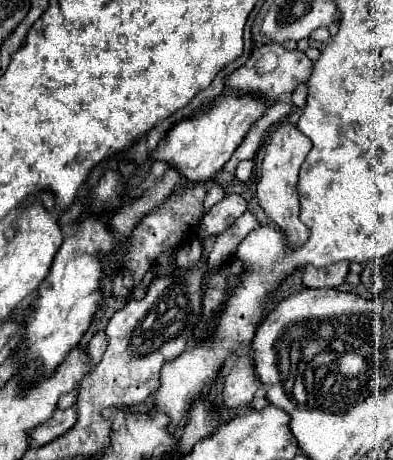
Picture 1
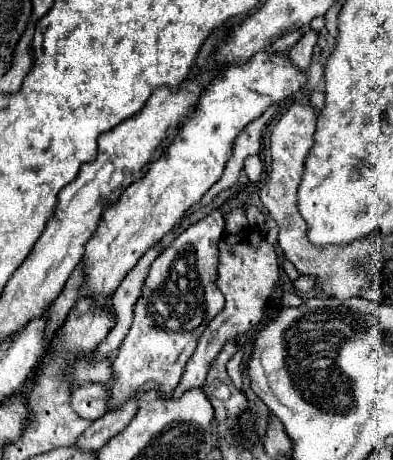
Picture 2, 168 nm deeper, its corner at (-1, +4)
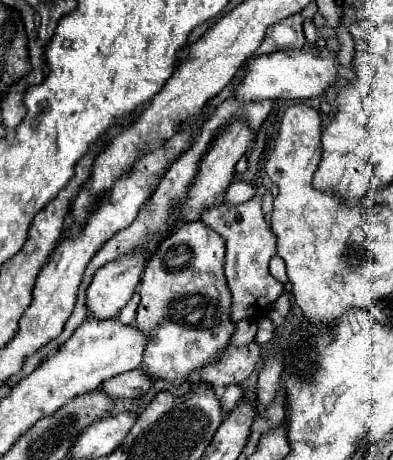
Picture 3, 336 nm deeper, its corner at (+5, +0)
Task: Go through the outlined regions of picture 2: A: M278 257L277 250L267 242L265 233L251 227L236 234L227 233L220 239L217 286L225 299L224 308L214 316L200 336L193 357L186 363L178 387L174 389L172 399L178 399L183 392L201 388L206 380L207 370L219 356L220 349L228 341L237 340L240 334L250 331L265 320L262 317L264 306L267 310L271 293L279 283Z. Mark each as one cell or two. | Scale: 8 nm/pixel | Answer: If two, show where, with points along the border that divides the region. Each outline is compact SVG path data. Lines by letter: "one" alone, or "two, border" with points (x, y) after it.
A: one

